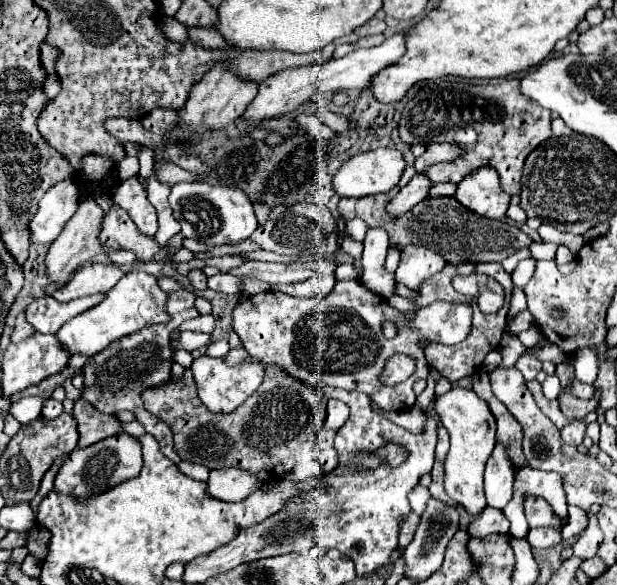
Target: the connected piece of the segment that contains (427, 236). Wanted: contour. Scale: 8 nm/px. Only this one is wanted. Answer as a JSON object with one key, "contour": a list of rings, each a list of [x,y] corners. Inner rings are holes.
{"contour":[[[395,187],[395,191],[389,191],[389,193],[367,195],[367,197],[359,197],[359,199],[341,197],[337,209],[345,221],[359,217],[369,227],[385,229],[389,233],[389,243],[393,247],[403,249],[407,245],[423,245],[423,247],[429,247],[429,249],[441,253],[449,265],[461,265],[465,261],[469,261],[469,263],[487,263],[487,261],[501,263],[509,255],[517,253],[521,247],[529,249],[533,243],[533,239],[529,235],[525,235],[517,225],[481,217],[481,215],[469,211],[467,207],[463,207],[455,197],[427,197],[421,203],[417,203],[411,211],[407,211],[399,217],[391,217],[387,213],[387,203],[391,203],[391,199],[397,193],[399,193],[399,187]]]}

